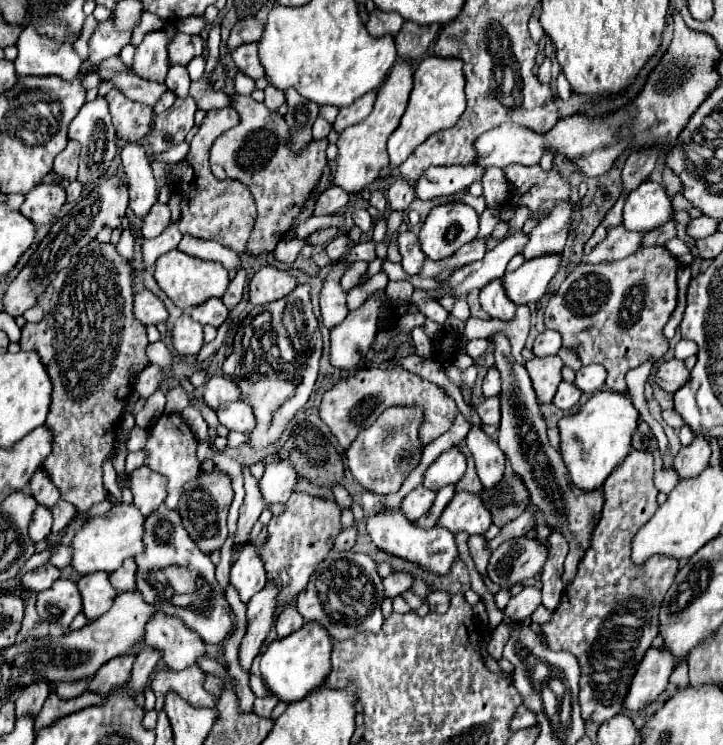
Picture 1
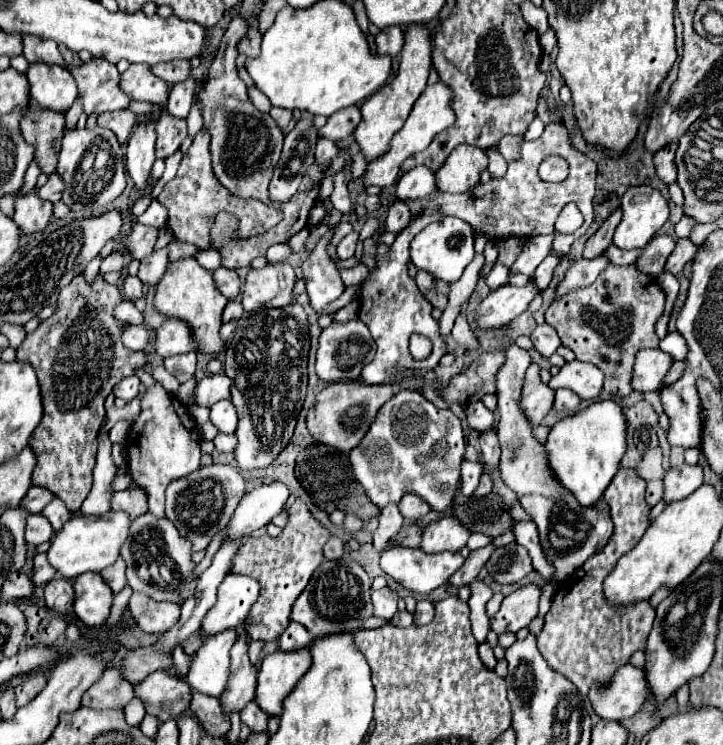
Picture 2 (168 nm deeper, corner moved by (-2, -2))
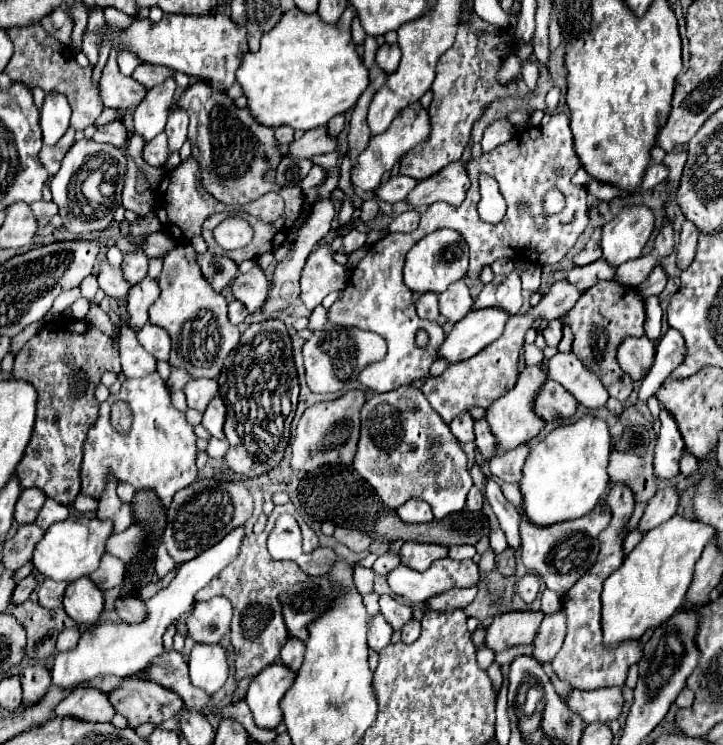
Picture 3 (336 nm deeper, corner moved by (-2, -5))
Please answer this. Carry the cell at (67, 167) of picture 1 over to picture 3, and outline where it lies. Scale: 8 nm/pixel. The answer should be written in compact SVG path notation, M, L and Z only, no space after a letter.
M36 201L30 205L34 215L38 217L38 223L40 227L44 227L56 213L58 213L58 205L54 201Z

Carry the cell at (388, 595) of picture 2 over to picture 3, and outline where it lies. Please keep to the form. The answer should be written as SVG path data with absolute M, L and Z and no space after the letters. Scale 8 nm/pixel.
M376 613L376 615L368 617L368 645L374 651L380 651L382 647L386 647L392 639L392 633L394 633L394 629L384 619L382 613Z

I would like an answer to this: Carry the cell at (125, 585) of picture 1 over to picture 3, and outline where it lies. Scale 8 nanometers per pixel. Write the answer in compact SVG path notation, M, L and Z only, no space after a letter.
M108 553L102 557L100 567L90 575L94 585L102 591L122 585L124 577L126 577L126 565L118 557L112 557Z

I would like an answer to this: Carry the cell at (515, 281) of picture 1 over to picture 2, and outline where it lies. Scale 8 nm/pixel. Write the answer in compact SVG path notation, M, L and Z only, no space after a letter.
M528 282L524 288L500 286L492 290L476 308L476 322L482 330L498 330L508 326L516 316L520 316L532 298L538 294L534 282Z

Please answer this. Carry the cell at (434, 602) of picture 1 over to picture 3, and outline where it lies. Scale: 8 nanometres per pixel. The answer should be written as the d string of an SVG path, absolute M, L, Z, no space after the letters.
M412 619L402 627L402 641L404 643L412 643L418 635L420 635L420 621L418 619Z

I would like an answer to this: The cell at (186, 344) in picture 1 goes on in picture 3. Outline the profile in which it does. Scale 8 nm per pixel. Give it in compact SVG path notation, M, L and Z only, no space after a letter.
M146 323L142 329L138 329L136 333L138 343L156 359L160 361L168 361L170 359L170 335L166 333L166 329L156 327L152 323Z

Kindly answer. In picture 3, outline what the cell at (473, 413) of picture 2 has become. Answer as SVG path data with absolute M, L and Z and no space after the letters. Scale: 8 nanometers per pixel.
M466 411L462 413L460 417L456 417L452 423L450 423L450 429L454 433L454 437L458 437L460 443L468 443L468 441L474 441L474 419L472 415Z

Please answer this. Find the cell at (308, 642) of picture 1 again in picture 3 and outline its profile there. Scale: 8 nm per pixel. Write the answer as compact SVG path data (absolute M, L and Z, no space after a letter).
M280 661L268 665L254 677L254 681L246 691L244 701L248 703L258 727L264 729L278 727L278 723L282 721L282 711L278 707L278 701L290 689L294 679L296 673Z

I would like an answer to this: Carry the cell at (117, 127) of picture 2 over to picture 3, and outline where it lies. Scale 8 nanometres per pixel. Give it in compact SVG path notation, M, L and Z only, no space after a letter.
M112 121L112 123L98 127L92 139L98 141L98 143L110 143L114 147L124 147L128 133L126 133L126 127L124 127L122 121Z

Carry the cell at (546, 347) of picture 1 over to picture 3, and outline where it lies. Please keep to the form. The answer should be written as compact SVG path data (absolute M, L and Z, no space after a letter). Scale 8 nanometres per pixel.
M550 321L544 329L544 339L548 347L556 347L562 339L562 323L560 321Z

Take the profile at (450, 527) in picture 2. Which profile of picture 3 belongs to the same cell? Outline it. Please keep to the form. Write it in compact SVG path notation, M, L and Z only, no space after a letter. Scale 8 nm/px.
M406 541L400 549L402 563L416 569L424 571L430 567L432 561L442 559L448 555L448 549L444 545L434 545L434 543L418 543L418 541Z

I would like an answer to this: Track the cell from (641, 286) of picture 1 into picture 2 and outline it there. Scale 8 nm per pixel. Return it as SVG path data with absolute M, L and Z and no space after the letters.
M610 264L594 282L594 286L574 290L572 294L554 300L546 312L546 322L558 332L578 360L590 362L604 372L604 390L610 396L624 398L632 392L630 378L634 356L642 348L658 348L654 324L664 310L664 292L652 278L640 274L634 264Z

